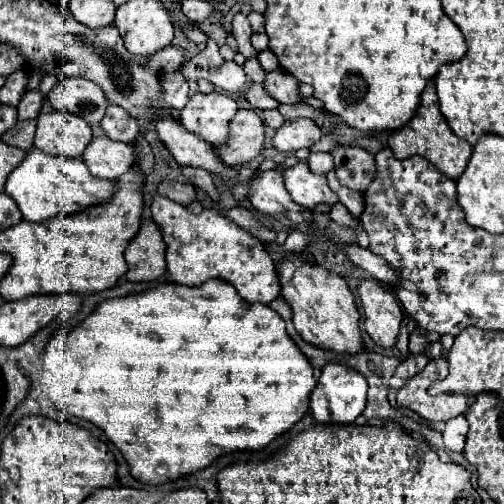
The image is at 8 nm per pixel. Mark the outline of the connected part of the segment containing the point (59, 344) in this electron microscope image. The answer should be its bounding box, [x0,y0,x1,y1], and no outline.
[41,280,317,484]

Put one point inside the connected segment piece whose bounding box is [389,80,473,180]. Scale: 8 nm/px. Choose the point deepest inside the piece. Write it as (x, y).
(428, 134)

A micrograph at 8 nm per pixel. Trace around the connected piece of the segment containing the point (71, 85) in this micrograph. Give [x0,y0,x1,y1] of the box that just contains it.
[49,78,107,126]

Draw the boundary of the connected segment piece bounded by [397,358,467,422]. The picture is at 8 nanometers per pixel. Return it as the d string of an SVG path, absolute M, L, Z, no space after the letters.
M445 358L429 360L427 368L413 376L397 390L397 402L405 408L411 408L421 418L429 422L445 422L455 418L467 410L467 396L463 394L439 394L429 396L427 388L435 382L445 378L449 372L449 364Z

